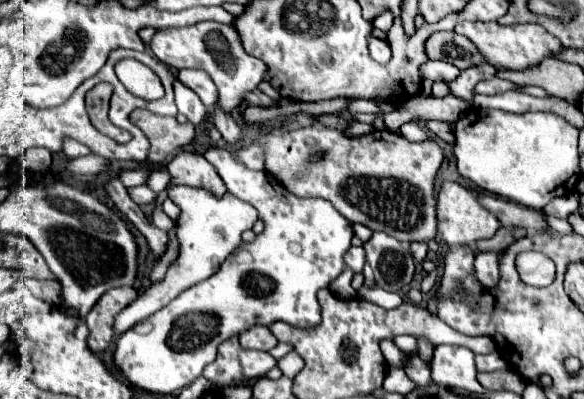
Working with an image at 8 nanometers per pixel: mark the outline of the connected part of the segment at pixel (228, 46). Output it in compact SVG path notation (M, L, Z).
M198 22L192 26L180 28L162 28L154 34L150 42L150 50L162 60L166 66L182 70L182 68L200 68L210 74L214 84L218 86L220 100L218 108L224 112L232 112L244 102L244 94L258 88L262 76L266 72L266 64L254 56L250 56L240 42L240 34L234 26L218 24L218 22Z

